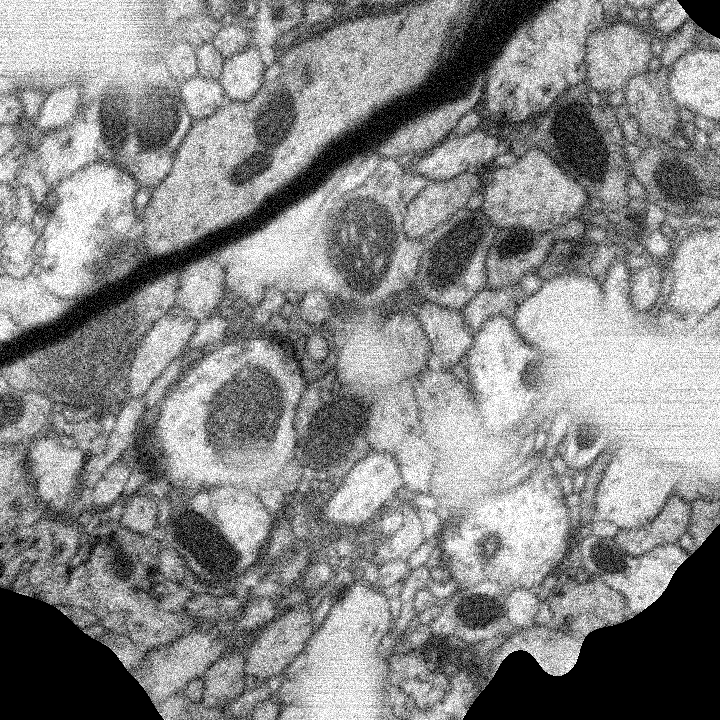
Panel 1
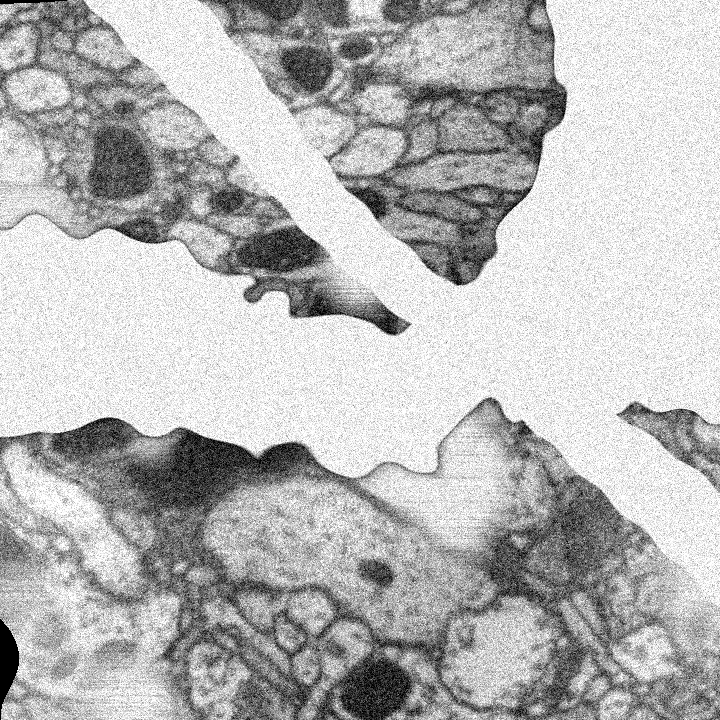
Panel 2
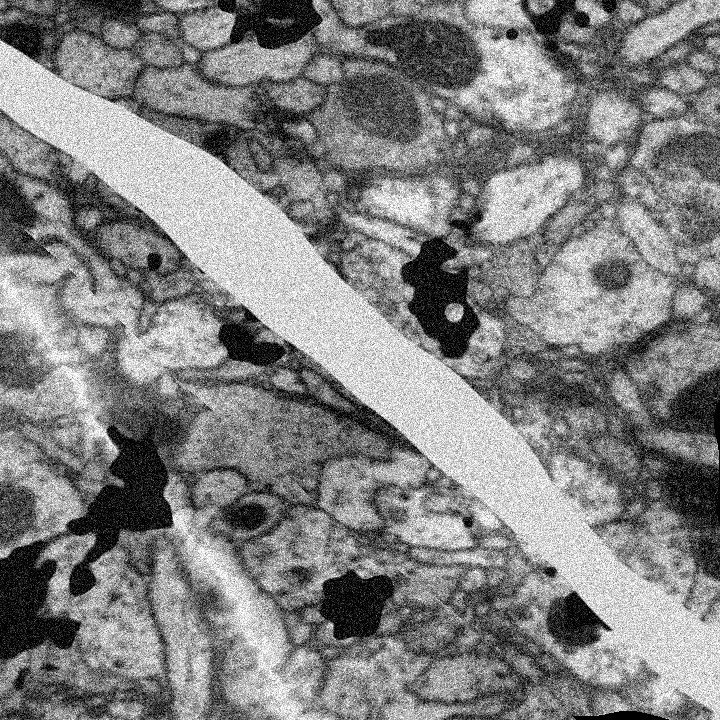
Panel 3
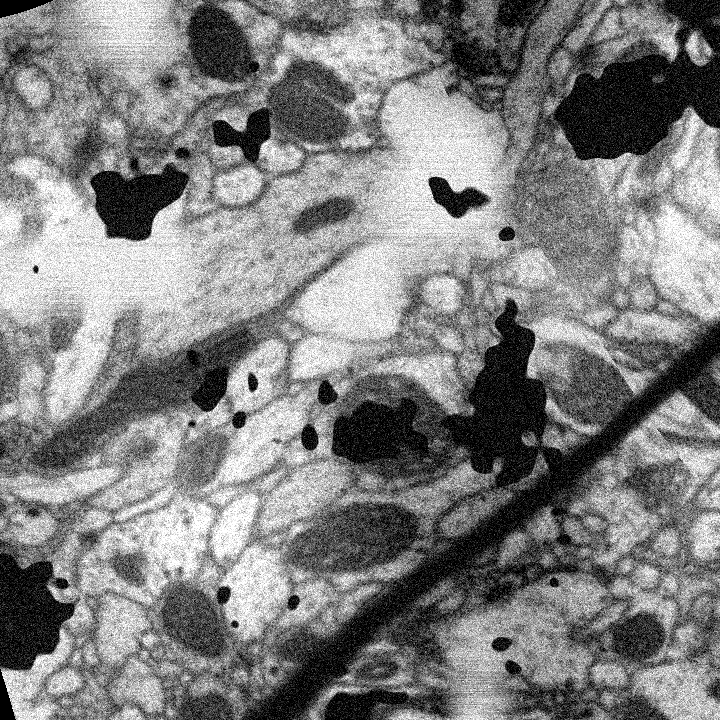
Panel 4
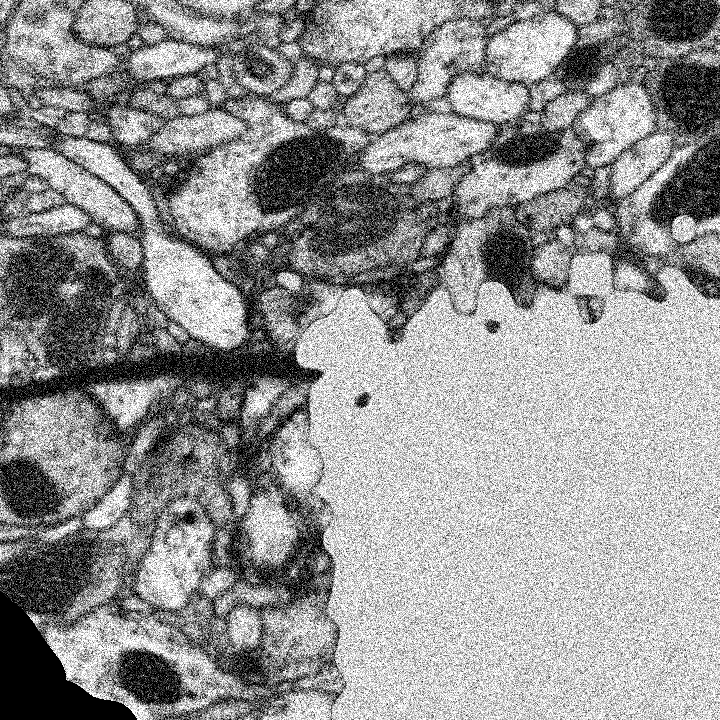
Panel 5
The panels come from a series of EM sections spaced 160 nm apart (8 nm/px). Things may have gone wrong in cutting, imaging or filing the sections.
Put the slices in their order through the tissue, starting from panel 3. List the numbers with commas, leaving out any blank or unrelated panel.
3, 5, 2, 4, 1

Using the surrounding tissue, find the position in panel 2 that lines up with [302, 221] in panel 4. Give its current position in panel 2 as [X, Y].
[351, 558]

